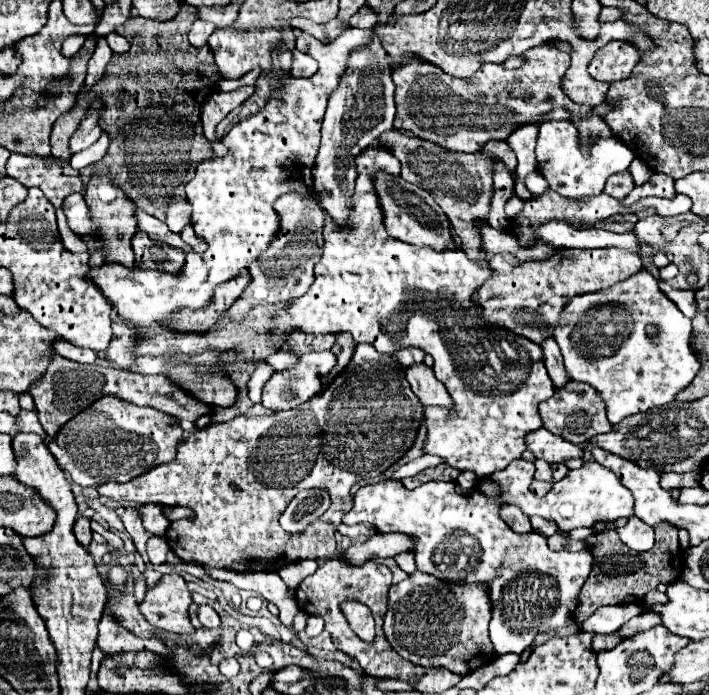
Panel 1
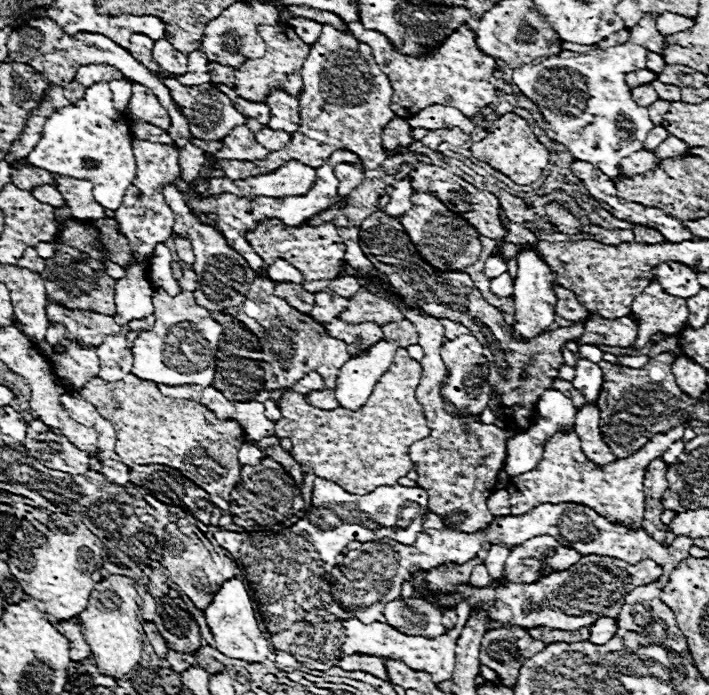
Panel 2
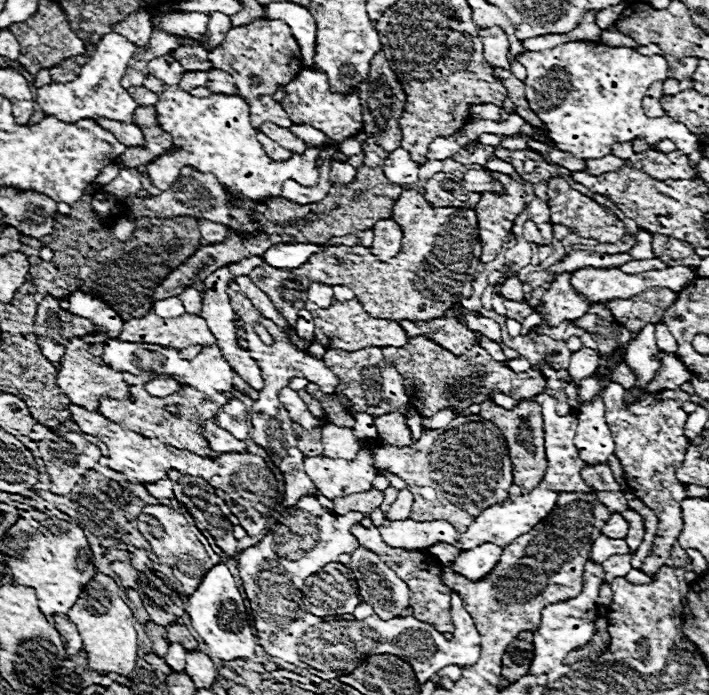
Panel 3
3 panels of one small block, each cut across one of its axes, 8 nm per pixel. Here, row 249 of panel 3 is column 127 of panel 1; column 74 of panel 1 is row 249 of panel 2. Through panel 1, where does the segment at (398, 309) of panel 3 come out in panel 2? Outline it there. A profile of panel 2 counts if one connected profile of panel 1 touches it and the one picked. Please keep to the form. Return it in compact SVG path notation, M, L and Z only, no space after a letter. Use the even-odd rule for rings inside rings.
M412 194L412 208L400 216L400 224L416 246L420 258L432 264L436 270L464 270L480 258L482 242L478 230L462 216L450 212L438 198L430 194Z

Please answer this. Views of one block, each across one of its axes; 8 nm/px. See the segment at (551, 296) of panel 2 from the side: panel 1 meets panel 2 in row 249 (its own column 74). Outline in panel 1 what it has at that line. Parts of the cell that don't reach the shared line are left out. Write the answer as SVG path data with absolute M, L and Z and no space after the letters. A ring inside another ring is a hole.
M78 516L76 524L74 524L74 536L82 546L88 546L92 542L92 528L90 528L90 518L86 516Z

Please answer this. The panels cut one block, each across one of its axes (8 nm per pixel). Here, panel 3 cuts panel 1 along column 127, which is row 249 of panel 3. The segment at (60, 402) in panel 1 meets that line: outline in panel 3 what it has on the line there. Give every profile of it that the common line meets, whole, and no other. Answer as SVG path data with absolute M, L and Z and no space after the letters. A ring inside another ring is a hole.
M392 218L376 222L370 250L372 254L384 256L384 258L392 258L402 250L402 230Z

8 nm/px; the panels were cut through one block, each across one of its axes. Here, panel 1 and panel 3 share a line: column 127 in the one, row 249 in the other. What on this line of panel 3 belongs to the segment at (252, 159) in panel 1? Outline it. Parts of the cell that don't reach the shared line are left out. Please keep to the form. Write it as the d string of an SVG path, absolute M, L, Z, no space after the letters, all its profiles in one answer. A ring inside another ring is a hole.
M280 243L271 246L264 252L264 260L274 268L294 270L300 268L312 254L320 252L320 246L316 244L286 244Z

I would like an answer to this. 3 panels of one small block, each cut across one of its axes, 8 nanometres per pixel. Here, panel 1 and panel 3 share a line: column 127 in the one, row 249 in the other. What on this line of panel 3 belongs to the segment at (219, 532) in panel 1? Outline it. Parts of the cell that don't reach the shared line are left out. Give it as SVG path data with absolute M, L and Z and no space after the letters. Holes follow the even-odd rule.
M490 172L492 176L496 176L504 188L506 188L506 194L504 196L498 196L498 194L492 194L492 192L484 192L480 202L476 204L476 214L478 214L478 234L480 234L480 244L482 244L482 256L480 256L480 262L490 262L498 256L500 248L504 242L508 242L508 234L512 230L512 220L524 210L526 206L526 192L524 192L524 186L514 182L510 176L506 174L496 174L496 172Z

